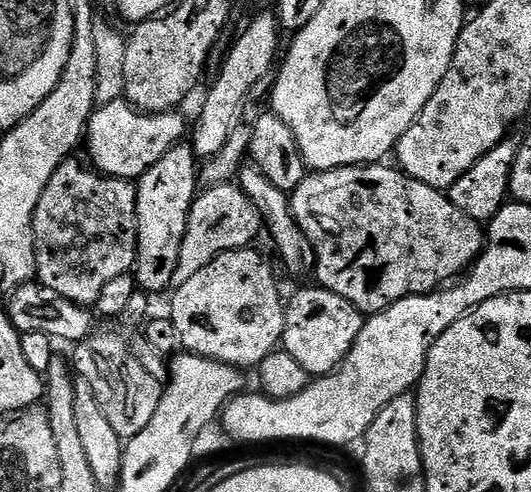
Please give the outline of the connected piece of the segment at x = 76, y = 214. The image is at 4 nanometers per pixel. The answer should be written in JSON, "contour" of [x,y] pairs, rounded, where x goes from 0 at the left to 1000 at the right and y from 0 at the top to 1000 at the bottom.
{"contour":[[[136,317],[119,329],[77,390],[58,467],[66,474],[73,579],[137,618],[171,626],[205,569],[254,547],[258,390],[252,368],[188,354],[145,323]]]}

